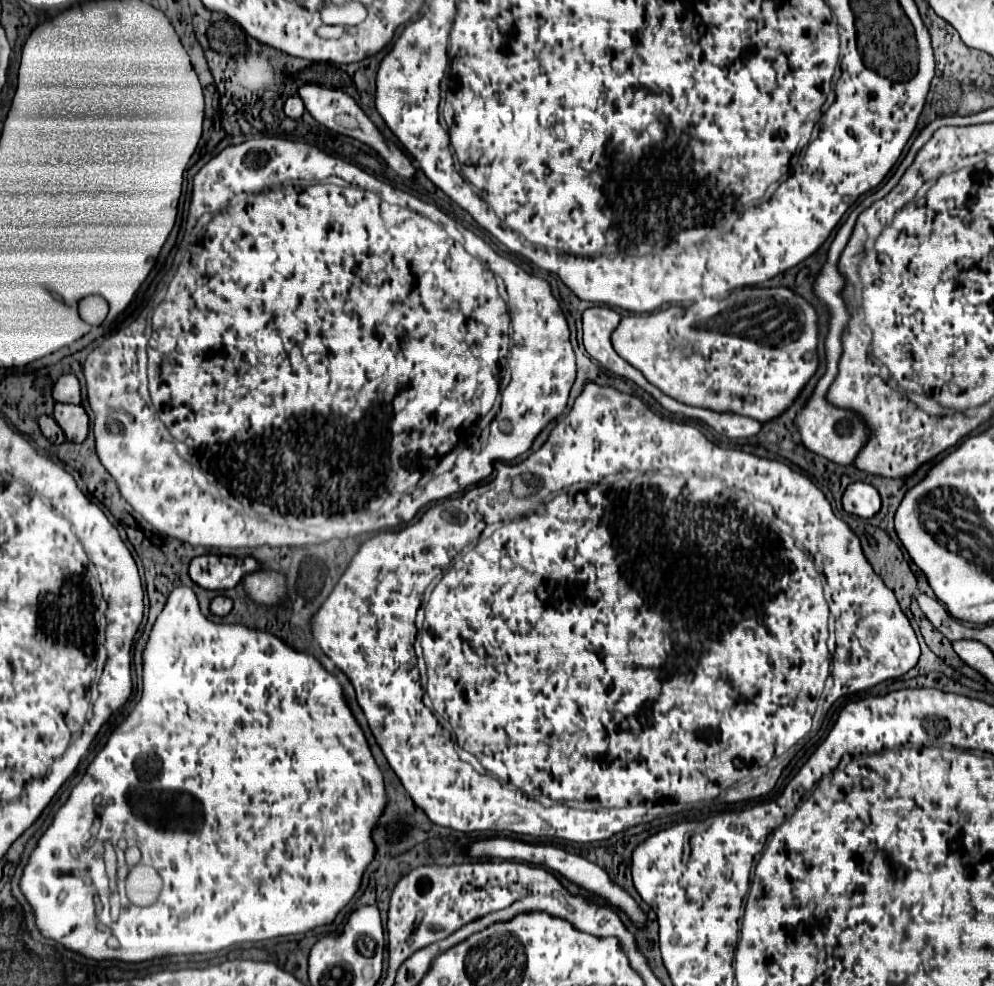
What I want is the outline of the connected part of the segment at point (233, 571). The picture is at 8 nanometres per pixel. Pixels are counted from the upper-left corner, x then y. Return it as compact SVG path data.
M201 555L189 565L189 577L193 583L211 591L233 589L245 575L253 571L259 571L259 563L253 557Z

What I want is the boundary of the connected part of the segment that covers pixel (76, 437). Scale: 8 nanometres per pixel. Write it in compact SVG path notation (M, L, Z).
M55 403L53 419L65 431L67 441L71 441L71 443L83 443L85 441L87 431L89 431L89 419L87 419L87 413L81 405Z

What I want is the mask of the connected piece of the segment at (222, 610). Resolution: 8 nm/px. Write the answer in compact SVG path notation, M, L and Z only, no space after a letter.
M217 595L217 597L211 601L211 613L213 613L213 615L219 615L219 617L227 615L227 613L231 611L231 607L233 607L233 601L231 601L229 597L225 597L225 595Z

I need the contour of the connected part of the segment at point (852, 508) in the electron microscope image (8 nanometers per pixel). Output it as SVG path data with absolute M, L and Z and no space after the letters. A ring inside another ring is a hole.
M851 483L843 493L843 509L857 517L873 517L881 509L877 489L867 483Z

